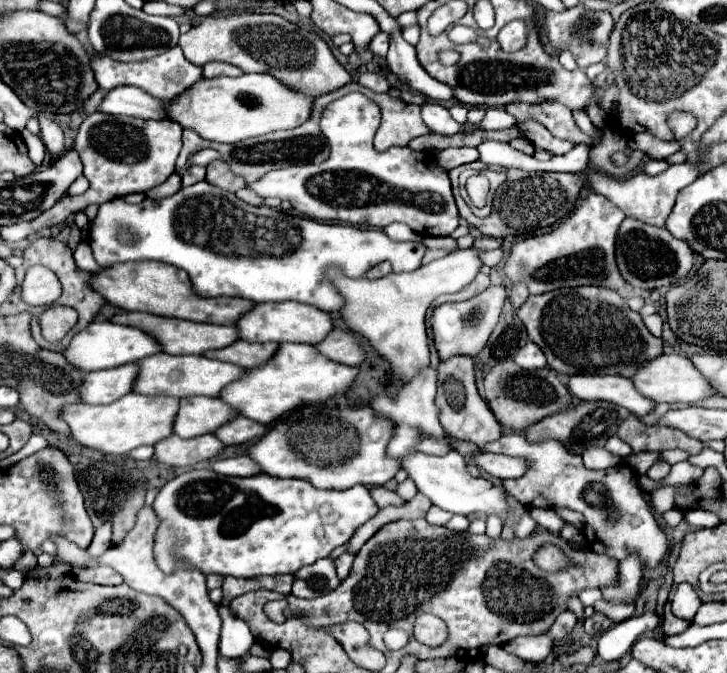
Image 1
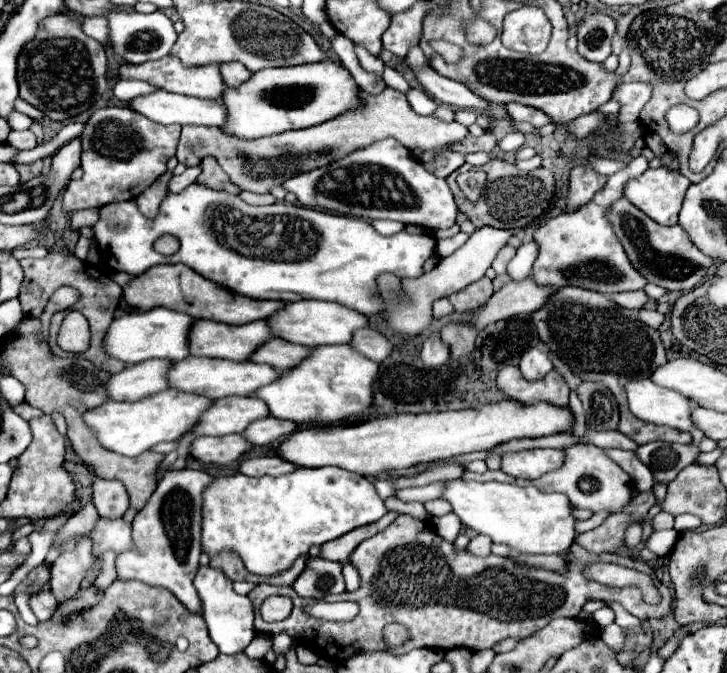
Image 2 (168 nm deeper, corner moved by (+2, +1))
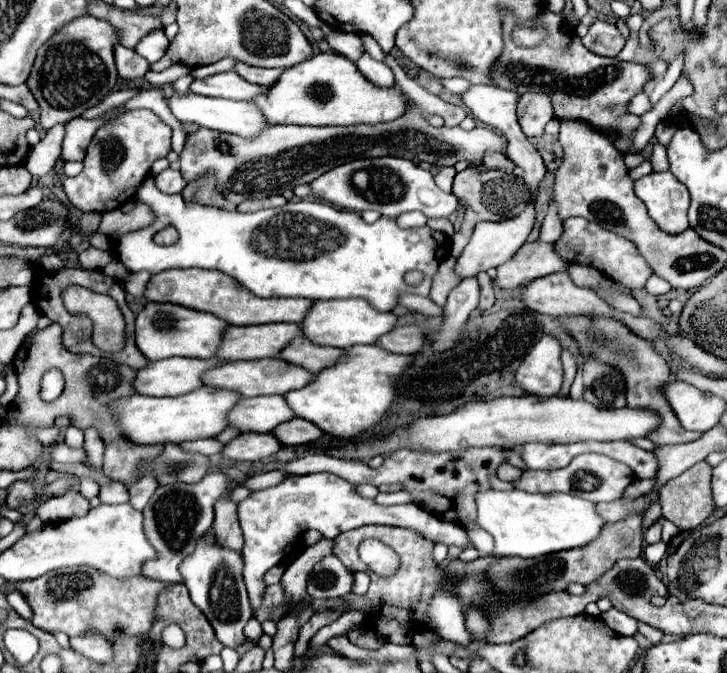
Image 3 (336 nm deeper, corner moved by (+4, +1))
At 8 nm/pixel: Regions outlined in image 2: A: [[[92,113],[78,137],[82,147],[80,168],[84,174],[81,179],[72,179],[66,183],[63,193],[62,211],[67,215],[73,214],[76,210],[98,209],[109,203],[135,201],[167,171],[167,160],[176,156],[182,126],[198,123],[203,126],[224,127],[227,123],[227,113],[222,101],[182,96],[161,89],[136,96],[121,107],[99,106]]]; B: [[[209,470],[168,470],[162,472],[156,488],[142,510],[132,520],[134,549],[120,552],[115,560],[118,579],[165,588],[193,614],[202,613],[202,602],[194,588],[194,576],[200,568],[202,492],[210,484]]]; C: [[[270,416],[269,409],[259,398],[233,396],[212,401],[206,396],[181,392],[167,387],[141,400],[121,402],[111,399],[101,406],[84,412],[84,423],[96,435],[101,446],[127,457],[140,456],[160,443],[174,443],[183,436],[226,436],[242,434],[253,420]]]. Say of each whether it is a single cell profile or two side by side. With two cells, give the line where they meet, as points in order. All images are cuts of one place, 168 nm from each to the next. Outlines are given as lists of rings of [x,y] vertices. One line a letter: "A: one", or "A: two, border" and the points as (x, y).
A: two, border (124, 104), (158, 123), (167, 125), (178, 123), (181, 127)
B: one
C: two, border (212, 401), (197, 419), (183, 435)

